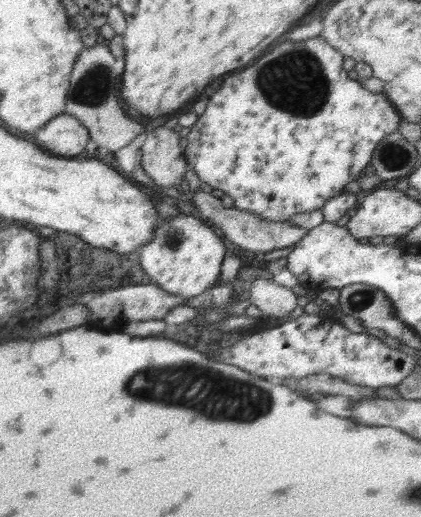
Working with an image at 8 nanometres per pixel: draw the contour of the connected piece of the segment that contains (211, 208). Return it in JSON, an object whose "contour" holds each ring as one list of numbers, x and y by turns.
{"contour":[[184,186,180,192,191,193,190,202,195,205,200,218,208,219,211,225,215,225,221,229,222,233,226,235,235,245,239,245,242,249,253,251,260,254,268,253,275,249,283,249,291,245,295,245,302,237,307,235,308,230,303,227,292,226,286,221,269,221,258,217,256,213,249,213,242,209,225,208,221,199,212,196,205,191,191,191]]}

